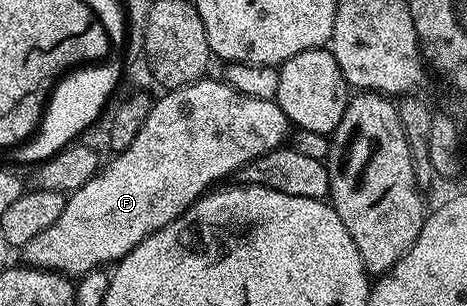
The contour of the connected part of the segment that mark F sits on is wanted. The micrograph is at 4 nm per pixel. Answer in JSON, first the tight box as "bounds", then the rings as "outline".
{"bounds":[22,79,290,279],"outline":[[[201,79],[195,81],[193,85],[187,85],[181,89],[169,89],[163,95],[161,101],[157,100],[152,106],[150,115],[146,115],[146,123],[142,123],[142,127],[138,131],[138,135],[134,135],[134,143],[130,143],[130,147],[126,147],[126,151],[115,154],[111,158],[112,161],[103,166],[99,170],[97,176],[92,177],[82,187],[78,187],[73,193],[67,194],[64,210],[62,215],[58,215],[58,219],[50,227],[46,227],[46,231],[42,231],[42,235],[34,235],[34,239],[30,239],[28,245],[23,246],[22,253],[29,266],[33,269],[52,269],[55,273],[62,273],[69,279],[79,279],[88,273],[91,269],[99,269],[101,267],[111,266],[124,258],[127,253],[134,247],[138,247],[138,243],[142,243],[142,239],[146,239],[154,231],[158,231],[162,227],[166,227],[174,219],[182,216],[189,207],[209,192],[223,177],[228,177],[231,173],[239,174],[245,165],[249,165],[254,159],[258,159],[262,155],[266,155],[270,151],[281,148],[285,144],[284,141],[288,137],[288,129],[290,130],[290,122],[287,115],[278,108],[275,101],[267,101],[266,99],[254,99],[250,95],[242,95],[238,91],[234,91],[234,87],[230,87],[227,81],[217,79],[217,81],[208,81],[209,79]]]}

